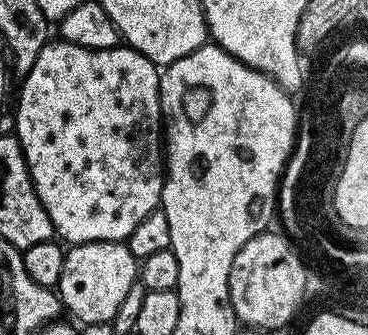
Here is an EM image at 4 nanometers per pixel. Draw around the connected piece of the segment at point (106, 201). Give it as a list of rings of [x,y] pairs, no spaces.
[[[50,40],[40,52],[40,56],[37,57],[36,64],[32,65],[32,70],[27,73],[26,78],[21,79],[22,91],[18,94],[16,133],[30,169],[36,196],[40,196],[40,204],[44,204],[44,208],[52,220],[55,235],[63,243],[122,242],[129,238],[130,233],[136,228],[136,224],[140,224],[140,220],[144,220],[144,216],[159,209],[164,181],[164,119],[160,104],[159,77],[159,67],[148,61],[140,52],[131,50],[125,45],[119,44],[113,50],[89,50],[80,48],[71,42]]]

